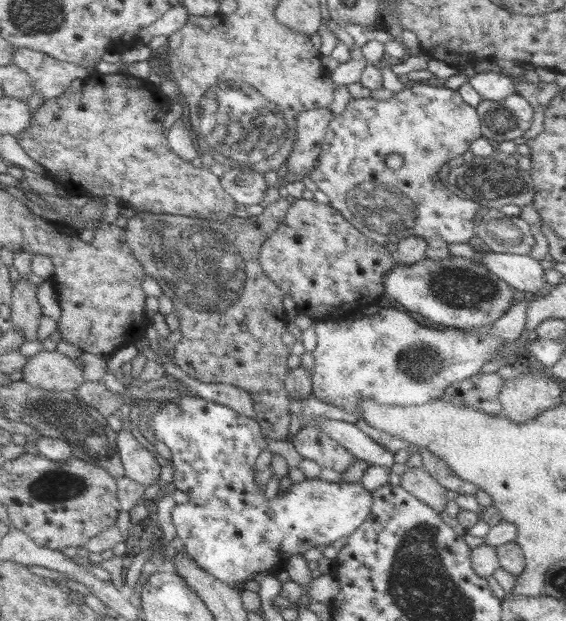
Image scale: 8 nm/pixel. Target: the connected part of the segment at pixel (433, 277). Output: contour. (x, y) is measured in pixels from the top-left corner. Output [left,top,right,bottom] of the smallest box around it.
[386,257,513,332]

